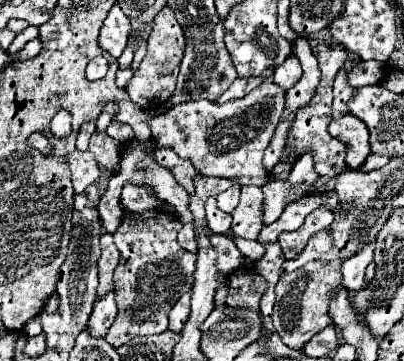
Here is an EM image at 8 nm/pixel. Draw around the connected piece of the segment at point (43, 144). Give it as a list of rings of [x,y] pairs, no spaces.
[[[34,132],[34,134],[28,138],[28,144],[30,144],[32,148],[36,148],[38,152],[42,152],[42,154],[50,154],[50,152],[52,152],[52,146],[50,146],[48,138],[46,138],[42,132]]]

